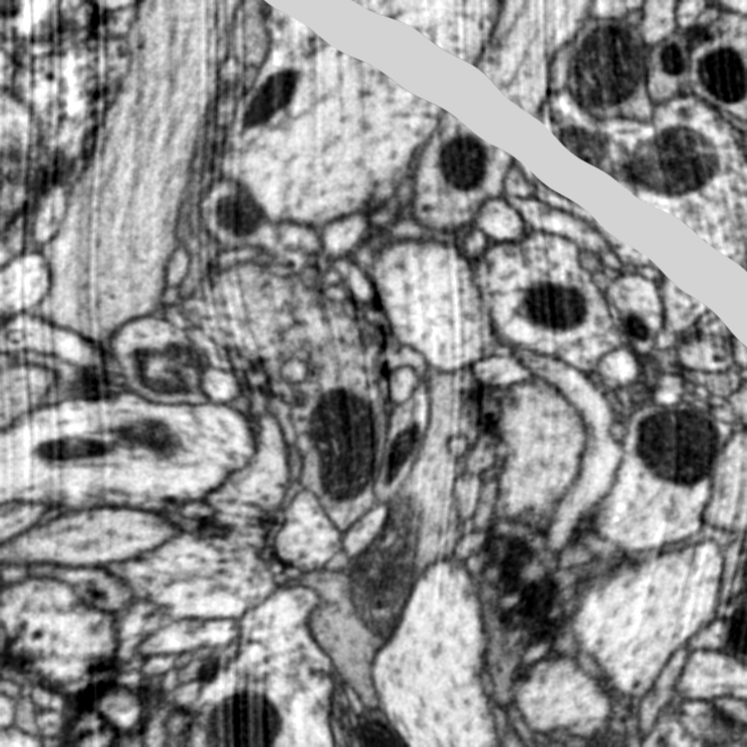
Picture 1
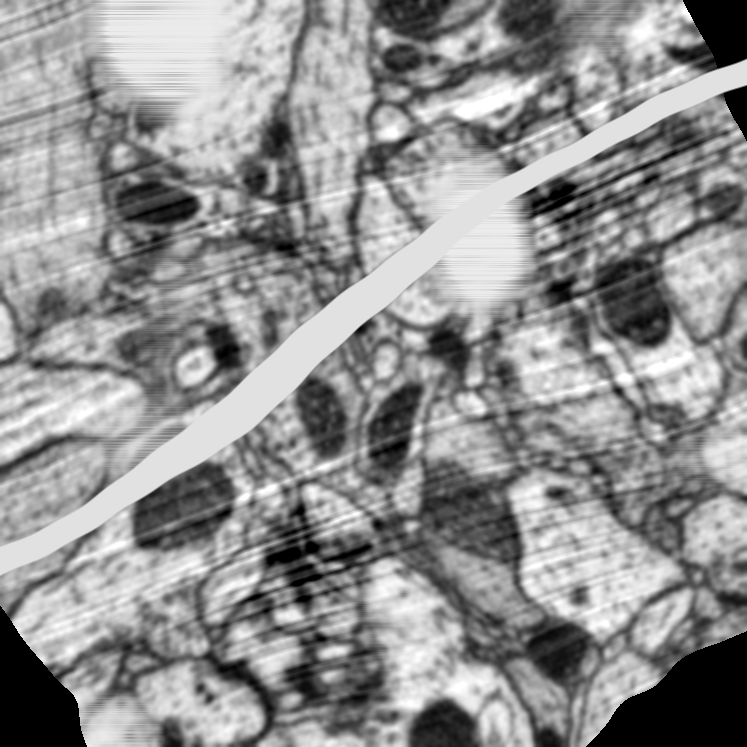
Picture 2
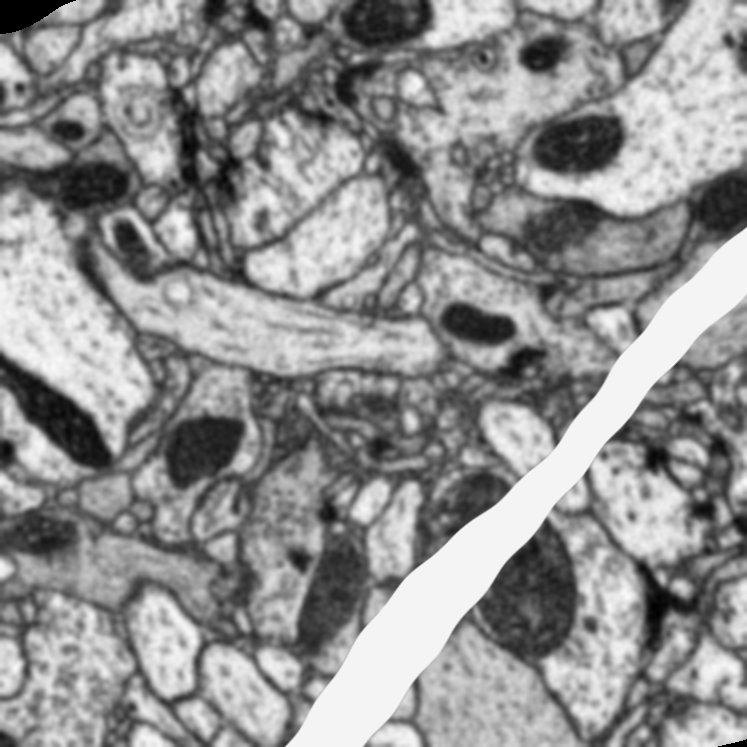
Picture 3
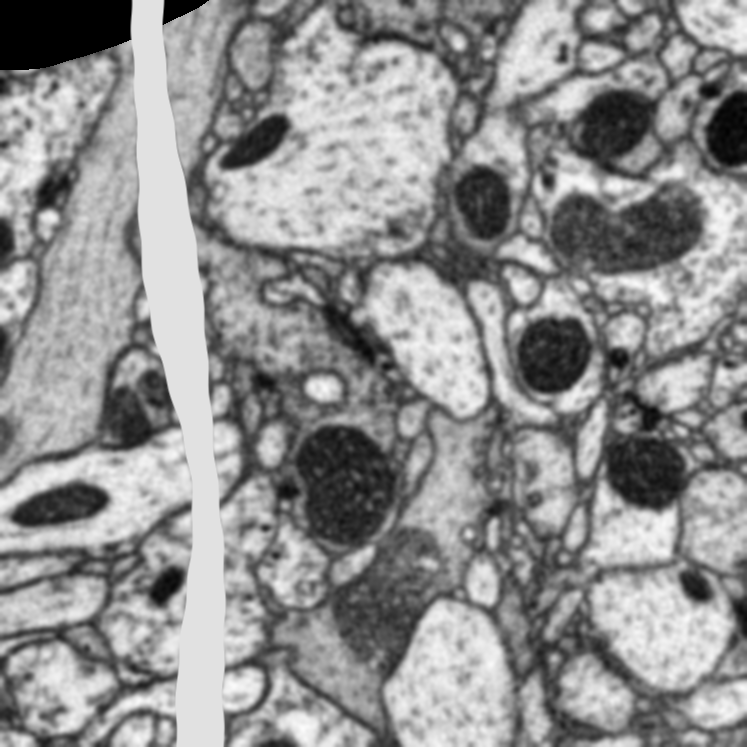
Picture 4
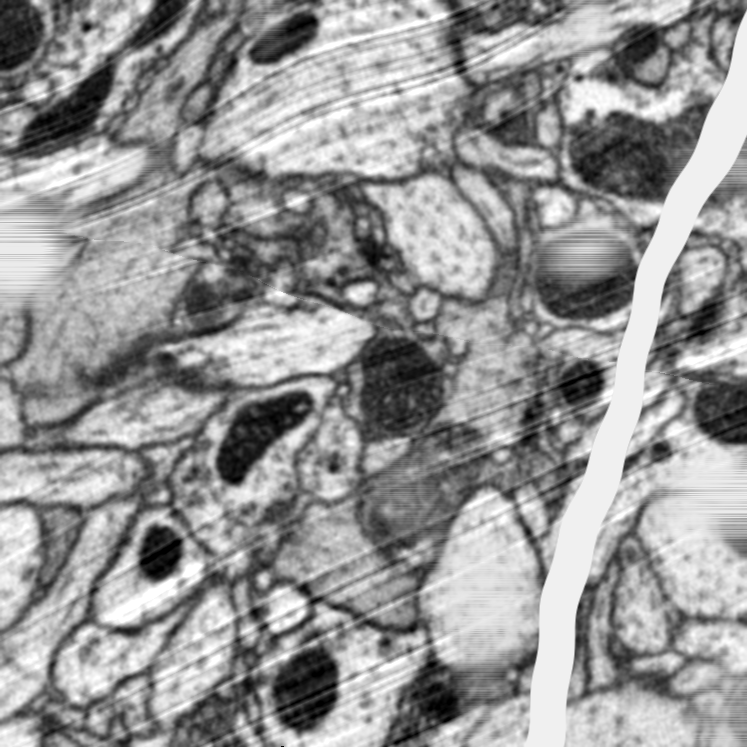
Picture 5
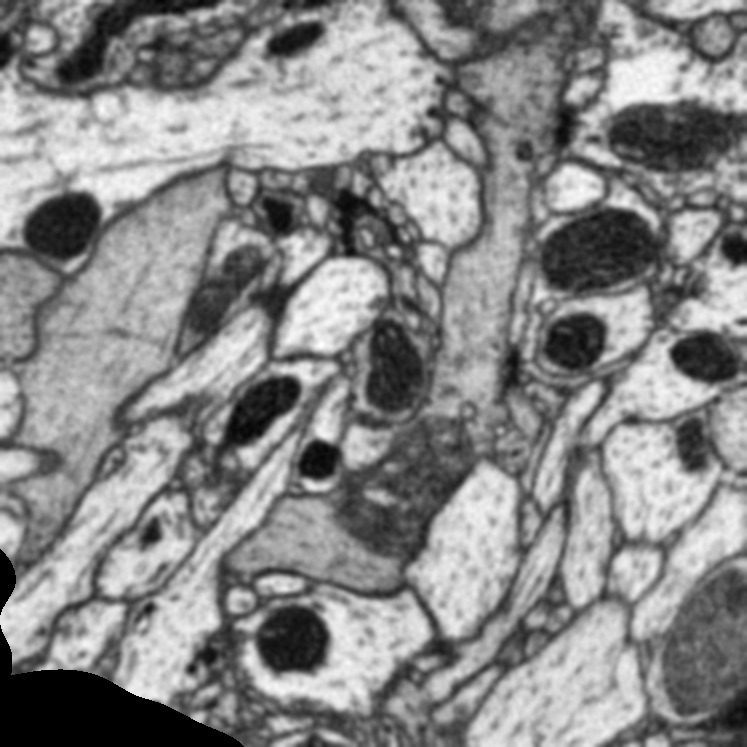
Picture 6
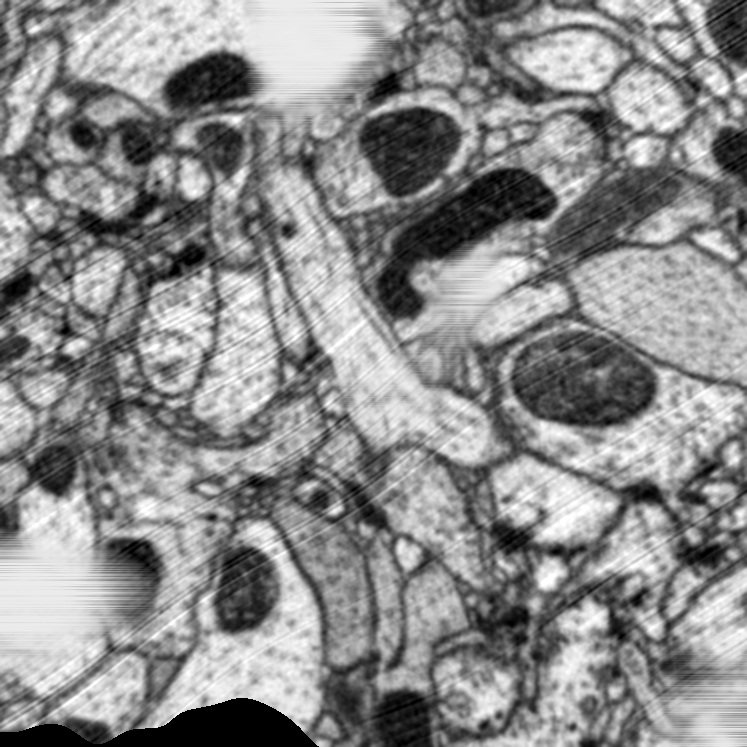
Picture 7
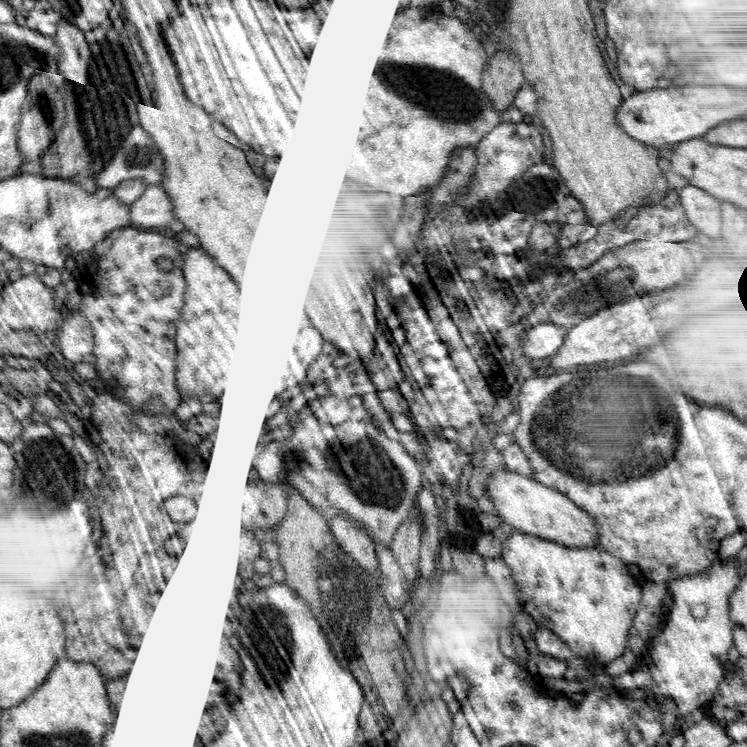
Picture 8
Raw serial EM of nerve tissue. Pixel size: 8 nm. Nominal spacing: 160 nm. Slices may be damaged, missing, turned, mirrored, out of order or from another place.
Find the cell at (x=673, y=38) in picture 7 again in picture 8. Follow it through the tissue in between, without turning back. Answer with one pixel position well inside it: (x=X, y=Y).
(x=736, y=135)

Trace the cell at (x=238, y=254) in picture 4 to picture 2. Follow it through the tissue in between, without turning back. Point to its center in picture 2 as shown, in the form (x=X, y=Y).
(x=314, y=421)

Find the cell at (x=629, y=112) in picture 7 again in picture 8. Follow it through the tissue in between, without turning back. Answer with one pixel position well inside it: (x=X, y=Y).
(x=735, y=176)

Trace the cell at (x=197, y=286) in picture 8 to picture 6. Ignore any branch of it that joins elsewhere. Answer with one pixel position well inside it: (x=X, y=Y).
(x=438, y=194)

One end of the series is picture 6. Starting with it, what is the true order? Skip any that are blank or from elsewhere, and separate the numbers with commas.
6, 5, 4, 1, 2, 8, 3, 7

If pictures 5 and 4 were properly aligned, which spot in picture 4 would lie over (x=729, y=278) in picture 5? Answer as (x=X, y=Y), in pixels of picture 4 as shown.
(x=648, y=330)

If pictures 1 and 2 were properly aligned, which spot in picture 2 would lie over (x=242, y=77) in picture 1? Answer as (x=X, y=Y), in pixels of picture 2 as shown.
(x=109, y=114)

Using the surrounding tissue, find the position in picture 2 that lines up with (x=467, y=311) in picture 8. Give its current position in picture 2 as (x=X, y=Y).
(x=233, y=291)

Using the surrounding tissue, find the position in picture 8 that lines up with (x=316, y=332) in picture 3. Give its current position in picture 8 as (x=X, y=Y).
(x=340, y=324)

